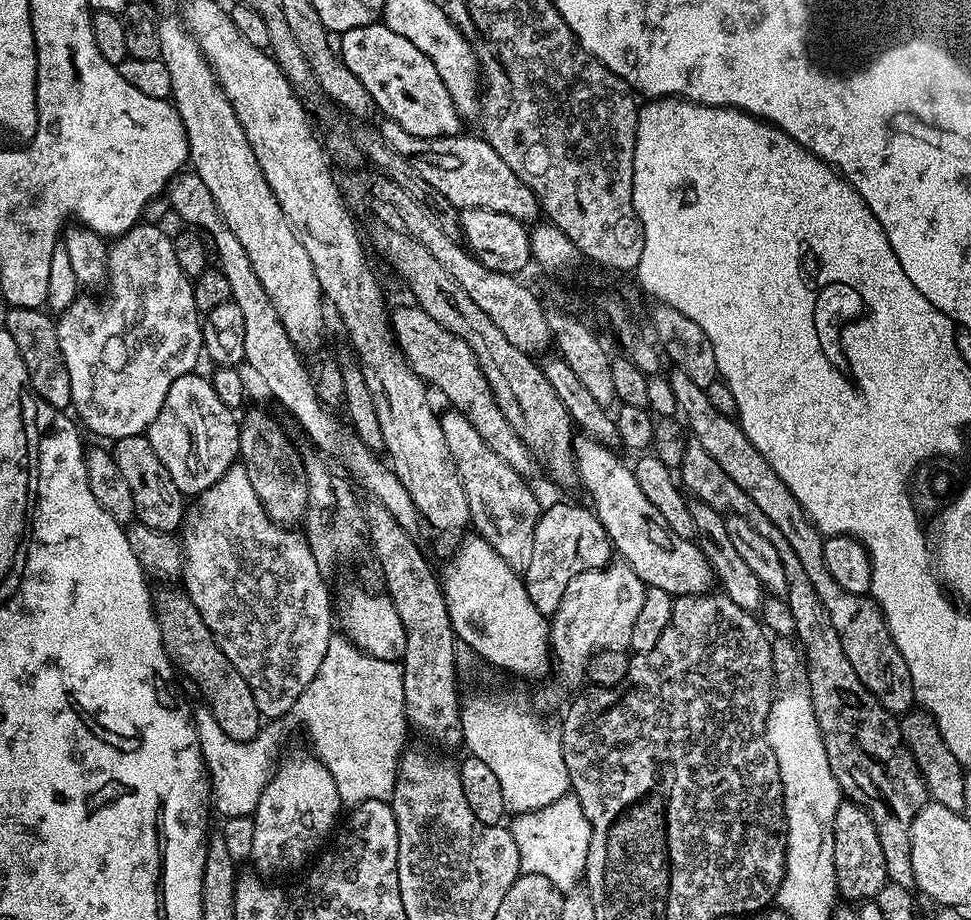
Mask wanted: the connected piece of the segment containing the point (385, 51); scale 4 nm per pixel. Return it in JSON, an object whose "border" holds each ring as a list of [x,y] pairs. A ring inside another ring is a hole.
{"border":[[[383,22],[346,30],[340,58],[351,72],[358,74],[358,82],[366,86],[373,105],[379,111],[381,108],[387,119],[398,122],[402,130],[418,138],[461,135],[462,119],[434,62],[414,42],[394,34]]]}

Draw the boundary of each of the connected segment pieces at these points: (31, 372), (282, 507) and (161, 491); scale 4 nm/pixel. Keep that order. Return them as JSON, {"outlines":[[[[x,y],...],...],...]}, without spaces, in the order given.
{"outlines":[[[[9,307],[8,313],[4,316],[3,331],[10,337],[14,338],[16,352],[22,354],[24,363],[24,374],[30,382],[35,399],[41,405],[47,406],[52,410],[66,410],[72,408],[72,395],[70,394],[70,373],[66,370],[66,362],[62,358],[62,350],[58,346],[58,334],[56,333],[56,320],[44,308],[14,308]]],[[[252,412],[248,417],[243,417],[240,425],[240,456],[269,518],[287,529],[299,525],[308,511],[305,461],[300,460],[295,446],[284,437],[284,432],[277,422],[264,412]]],[[[141,434],[115,441],[110,451],[114,462],[118,462],[118,470],[122,470],[122,475],[130,486],[136,520],[150,526],[150,530],[175,533],[186,519],[186,497],[178,490],[178,486],[174,486],[170,470],[166,470],[166,466],[162,466],[162,458],[154,454],[154,446],[150,446],[147,435]]]]}

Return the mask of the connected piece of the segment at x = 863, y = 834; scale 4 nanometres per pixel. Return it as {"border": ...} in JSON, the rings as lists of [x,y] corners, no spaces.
{"border":[[[842,802],[838,806],[838,814],[834,814],[834,870],[836,871],[836,890],[848,902],[872,902],[889,883],[886,874],[886,858],[882,858],[882,842],[878,842],[878,832],[874,822],[861,804]]]}

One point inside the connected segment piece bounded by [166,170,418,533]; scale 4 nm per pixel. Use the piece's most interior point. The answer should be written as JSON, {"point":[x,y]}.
{"point":[279,365]}

